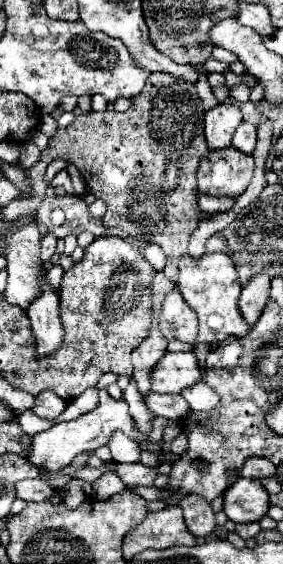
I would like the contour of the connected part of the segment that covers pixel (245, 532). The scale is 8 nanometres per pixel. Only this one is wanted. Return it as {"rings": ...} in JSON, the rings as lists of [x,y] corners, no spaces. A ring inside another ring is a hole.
{"rings":[[[251,522],[251,524],[237,524],[235,532],[237,532],[243,540],[249,540],[249,538],[255,538],[255,536],[261,532],[261,528],[259,528],[259,522]]]}

